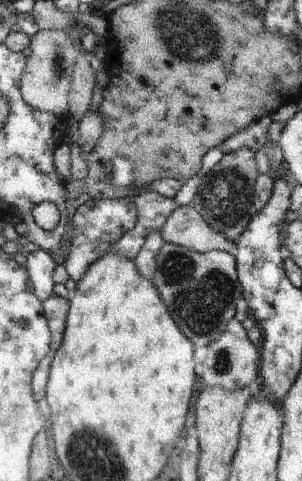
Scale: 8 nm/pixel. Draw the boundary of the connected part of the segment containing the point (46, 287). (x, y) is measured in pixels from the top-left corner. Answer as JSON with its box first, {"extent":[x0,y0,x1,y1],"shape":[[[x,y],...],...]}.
{"extent":[26,250,57,301],"shape":[[[36,250],[26,256],[26,271],[32,286],[34,295],[41,301],[47,300],[53,293],[53,273],[57,268],[53,256],[47,251]]]}

